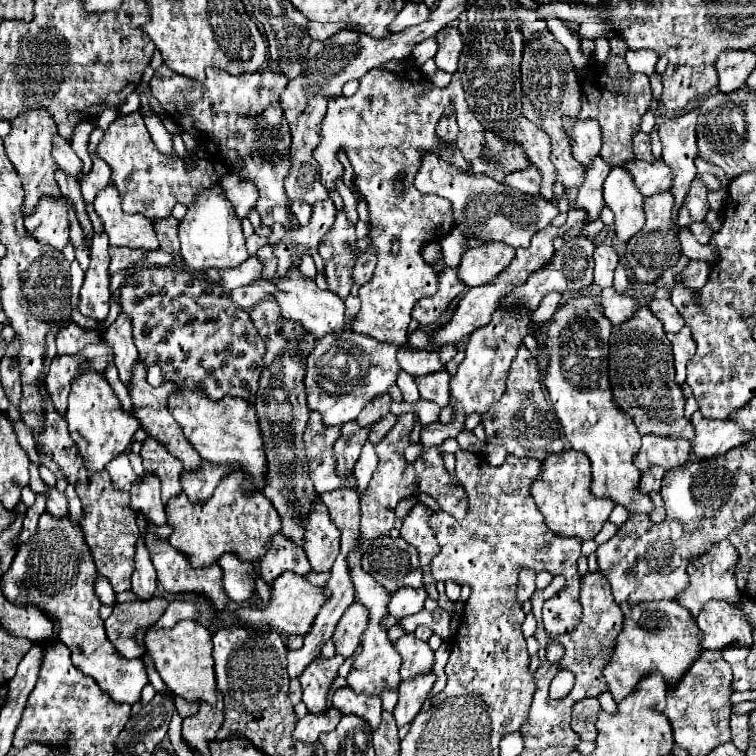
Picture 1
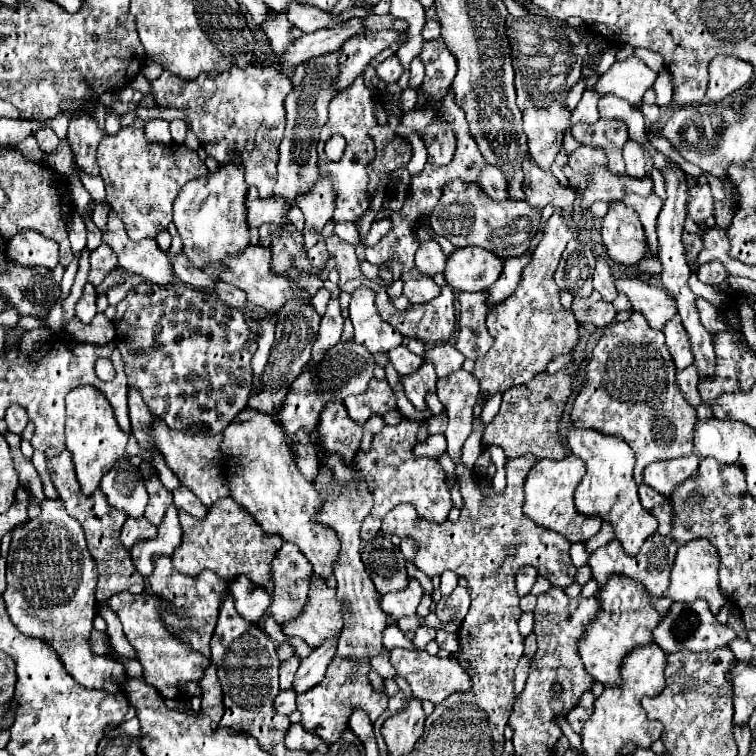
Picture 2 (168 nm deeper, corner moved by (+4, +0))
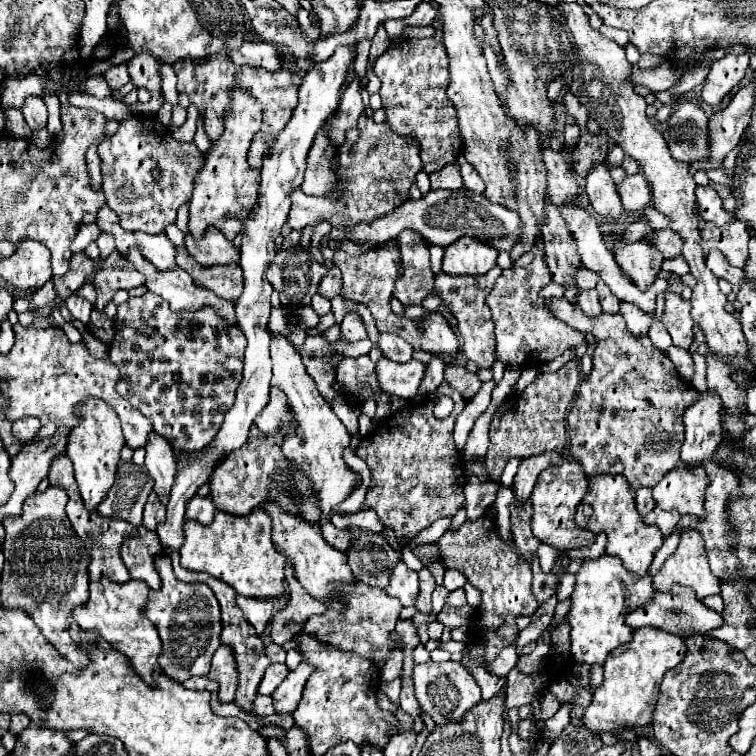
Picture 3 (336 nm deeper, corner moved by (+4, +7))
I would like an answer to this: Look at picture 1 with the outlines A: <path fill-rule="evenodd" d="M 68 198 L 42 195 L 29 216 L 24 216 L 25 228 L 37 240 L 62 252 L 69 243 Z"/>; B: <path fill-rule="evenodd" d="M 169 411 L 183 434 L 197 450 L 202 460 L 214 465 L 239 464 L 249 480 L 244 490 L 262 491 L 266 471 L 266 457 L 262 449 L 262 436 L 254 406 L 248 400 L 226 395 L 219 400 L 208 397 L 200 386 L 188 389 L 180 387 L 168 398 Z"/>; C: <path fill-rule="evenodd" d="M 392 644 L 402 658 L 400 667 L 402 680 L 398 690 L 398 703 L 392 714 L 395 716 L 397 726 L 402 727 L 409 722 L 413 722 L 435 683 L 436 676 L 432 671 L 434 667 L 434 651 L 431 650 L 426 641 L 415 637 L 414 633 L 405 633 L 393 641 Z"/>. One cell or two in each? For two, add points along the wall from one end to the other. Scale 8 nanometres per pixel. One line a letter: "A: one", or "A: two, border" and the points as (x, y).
A: one
B: one
C: two, border (431, 670), (429, 669), (426, 672), (418, 673), (402, 680)

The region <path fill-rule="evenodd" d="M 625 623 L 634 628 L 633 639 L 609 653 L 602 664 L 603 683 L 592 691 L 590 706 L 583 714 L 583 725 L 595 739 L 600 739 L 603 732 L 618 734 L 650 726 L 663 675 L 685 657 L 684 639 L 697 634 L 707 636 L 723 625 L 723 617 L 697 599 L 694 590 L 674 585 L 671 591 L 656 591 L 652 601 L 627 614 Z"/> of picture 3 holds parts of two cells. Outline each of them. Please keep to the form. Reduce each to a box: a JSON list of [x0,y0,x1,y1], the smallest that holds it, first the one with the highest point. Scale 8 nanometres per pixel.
[[625,585,723,639],[583,628,686,739]]

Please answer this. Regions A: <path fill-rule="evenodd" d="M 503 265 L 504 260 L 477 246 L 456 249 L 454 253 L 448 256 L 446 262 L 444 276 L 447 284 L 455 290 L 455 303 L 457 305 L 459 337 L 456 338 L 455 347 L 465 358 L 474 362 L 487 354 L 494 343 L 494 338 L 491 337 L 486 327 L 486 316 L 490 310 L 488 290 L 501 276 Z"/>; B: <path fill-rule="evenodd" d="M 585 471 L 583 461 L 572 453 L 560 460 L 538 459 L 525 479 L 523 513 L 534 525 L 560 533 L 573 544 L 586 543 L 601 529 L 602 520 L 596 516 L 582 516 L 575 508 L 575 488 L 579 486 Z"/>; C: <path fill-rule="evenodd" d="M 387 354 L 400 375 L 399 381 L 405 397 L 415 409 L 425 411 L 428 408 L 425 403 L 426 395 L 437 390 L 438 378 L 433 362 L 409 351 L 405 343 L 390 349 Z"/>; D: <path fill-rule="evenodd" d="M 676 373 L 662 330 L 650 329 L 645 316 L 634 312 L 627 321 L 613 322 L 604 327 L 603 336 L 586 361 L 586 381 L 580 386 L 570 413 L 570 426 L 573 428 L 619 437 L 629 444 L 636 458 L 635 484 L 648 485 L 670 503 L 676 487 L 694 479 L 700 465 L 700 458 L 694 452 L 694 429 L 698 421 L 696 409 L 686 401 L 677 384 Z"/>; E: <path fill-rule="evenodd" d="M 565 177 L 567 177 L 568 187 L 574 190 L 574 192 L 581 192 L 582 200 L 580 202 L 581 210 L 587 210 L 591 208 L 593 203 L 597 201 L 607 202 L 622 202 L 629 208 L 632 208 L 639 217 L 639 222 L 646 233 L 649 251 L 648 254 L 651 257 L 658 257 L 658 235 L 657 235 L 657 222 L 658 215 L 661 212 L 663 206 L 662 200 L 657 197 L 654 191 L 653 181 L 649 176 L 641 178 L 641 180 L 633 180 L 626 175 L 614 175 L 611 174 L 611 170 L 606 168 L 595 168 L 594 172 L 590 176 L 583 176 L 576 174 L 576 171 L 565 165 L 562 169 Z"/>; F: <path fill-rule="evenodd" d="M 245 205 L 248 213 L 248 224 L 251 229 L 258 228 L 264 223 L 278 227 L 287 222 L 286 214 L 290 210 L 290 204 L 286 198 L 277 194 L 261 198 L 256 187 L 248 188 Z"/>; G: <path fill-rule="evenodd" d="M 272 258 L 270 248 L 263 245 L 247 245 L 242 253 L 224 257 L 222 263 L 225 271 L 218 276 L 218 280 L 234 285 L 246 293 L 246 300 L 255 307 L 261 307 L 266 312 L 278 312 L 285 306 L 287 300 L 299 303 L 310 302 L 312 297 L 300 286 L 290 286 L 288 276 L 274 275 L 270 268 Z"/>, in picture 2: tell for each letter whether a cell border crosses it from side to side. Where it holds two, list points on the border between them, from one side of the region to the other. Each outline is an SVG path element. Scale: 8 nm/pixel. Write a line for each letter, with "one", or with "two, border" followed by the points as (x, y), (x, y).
A: two, border (487, 290), (458, 291), (455, 293)
B: one
C: two, border (424, 360), (415, 370), (400, 376)
D: two, border (693, 453), (671, 459), (655, 460), (642, 472), (643, 483)
E: two, border (652, 193), (642, 195), (631, 192), (625, 195), (621, 199), (622, 201)
F: one
G: one

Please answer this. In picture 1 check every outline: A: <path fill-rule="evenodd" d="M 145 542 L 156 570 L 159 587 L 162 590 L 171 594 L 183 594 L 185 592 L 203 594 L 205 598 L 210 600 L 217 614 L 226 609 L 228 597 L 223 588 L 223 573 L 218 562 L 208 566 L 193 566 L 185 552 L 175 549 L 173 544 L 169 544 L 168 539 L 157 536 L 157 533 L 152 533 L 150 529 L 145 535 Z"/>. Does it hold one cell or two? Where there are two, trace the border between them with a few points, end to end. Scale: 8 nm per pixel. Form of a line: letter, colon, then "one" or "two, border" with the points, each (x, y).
A: one

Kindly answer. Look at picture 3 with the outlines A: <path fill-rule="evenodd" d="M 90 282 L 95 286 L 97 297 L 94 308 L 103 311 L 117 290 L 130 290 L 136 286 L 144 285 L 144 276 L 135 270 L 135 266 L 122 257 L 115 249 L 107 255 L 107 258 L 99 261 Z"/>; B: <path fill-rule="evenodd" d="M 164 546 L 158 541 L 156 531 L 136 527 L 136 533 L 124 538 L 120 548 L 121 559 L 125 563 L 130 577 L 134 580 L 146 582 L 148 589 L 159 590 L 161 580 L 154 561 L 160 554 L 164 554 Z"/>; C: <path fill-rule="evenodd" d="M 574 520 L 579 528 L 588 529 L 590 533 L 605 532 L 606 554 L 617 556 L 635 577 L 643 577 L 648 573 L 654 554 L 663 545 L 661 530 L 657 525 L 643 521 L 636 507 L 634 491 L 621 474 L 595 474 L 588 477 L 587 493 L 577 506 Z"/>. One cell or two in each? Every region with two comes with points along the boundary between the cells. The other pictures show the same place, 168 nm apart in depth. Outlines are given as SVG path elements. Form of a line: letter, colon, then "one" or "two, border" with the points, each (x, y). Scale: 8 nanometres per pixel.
A: one
B: one
C: one

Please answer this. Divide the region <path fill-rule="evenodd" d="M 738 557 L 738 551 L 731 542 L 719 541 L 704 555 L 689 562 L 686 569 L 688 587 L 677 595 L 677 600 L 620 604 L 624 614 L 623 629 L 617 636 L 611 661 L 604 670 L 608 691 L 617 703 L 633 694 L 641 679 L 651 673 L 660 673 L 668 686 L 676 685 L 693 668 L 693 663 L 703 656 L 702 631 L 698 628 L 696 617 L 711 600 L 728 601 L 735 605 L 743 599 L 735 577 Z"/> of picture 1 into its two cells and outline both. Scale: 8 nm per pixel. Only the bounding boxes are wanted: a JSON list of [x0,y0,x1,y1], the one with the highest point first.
[[677,540,743,618],[604,599,703,703]]

